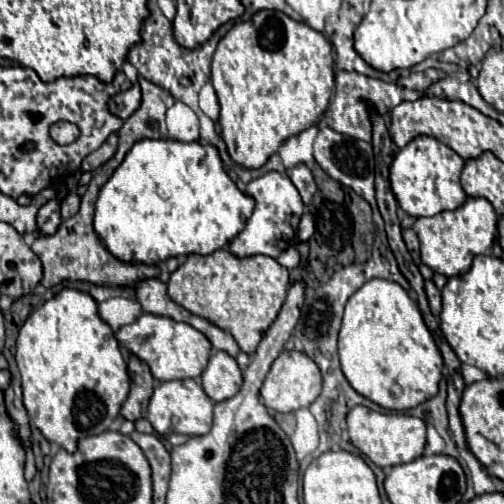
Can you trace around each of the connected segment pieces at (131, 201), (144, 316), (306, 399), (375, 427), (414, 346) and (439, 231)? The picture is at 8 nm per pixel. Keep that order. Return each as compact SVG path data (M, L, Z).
M173 139L137 141L125 155L123 163L113 171L101 187L95 203L93 227L107 251L123 263L159 265L179 255L209 255L223 249L241 229L253 211L253 199L245 197L229 179L217 149L207 143L181 143Z
M141 313L141 317L135 323L121 327L115 333L115 339L131 355L147 363L151 369L151 375L157 381L171 381L171 379L195 379L197 381L203 369L207 367L207 361L211 355L211 343L207 341L203 333L199 333L187 323L177 323L169 317L153 315L153 313Z
M281 351L281 355L273 361L271 371L265 377L261 387L261 399L267 409L277 413L293 413L297 409L309 407L321 393L321 373L317 365L299 351Z
M361 405L353 407L347 415L347 433L349 441L381 469L409 463L421 457L425 449L425 421L403 413L379 413Z
M371 279L349 297L339 331L339 359L349 385L359 395L389 411L407 411L435 397L443 371L439 347L435 345L417 303L405 293L399 283L387 279Z
M467 197L467 201L455 211L443 211L433 217L419 217L413 225L413 231L421 243L421 261L435 273L455 277L471 269L473 257L491 249L497 233L497 215L489 201Z

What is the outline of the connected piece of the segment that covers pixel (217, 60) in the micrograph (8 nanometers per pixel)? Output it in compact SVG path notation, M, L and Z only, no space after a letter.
M261 11L249 21L235 23L219 41L211 63L211 83L215 87L221 113L221 137L227 145L229 157L243 169L263 167L279 147L299 135L301 131L317 125L329 107L333 91L333 57L331 43L323 33L313 31L305 23L297 23L281 11Z

